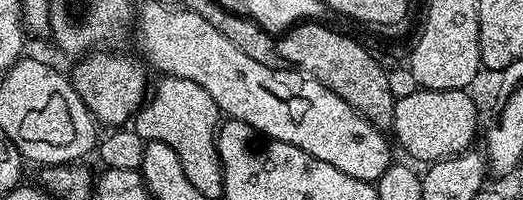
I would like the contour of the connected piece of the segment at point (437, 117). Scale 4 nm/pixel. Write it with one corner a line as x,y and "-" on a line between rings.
420,87
413,95
405,95
395,102
390,128
395,129
394,140
411,157
419,161
434,163
446,157
466,153
475,141
479,129
479,109
475,106
472,94
466,89
437,91

